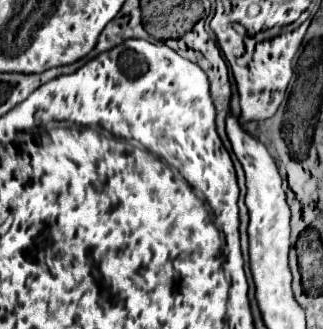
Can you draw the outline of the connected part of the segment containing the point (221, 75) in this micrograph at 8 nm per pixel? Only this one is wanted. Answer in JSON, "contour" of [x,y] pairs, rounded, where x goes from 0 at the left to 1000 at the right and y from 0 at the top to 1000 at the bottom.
{"contour":[[[619,61],[601,85],[582,91],[576,109],[545,116],[551,140],[576,140],[576,170],[582,182],[607,188],[644,231],[650,243],[650,280],[656,304],[669,322],[669,383],[687,432],[712,456],[712,426],[700,413],[700,353],[712,347],[712,249],[706,249],[706,201],[697,179],[681,170],[684,155],[669,140],[669,128],[638,103],[632,91],[632,61]]]}

